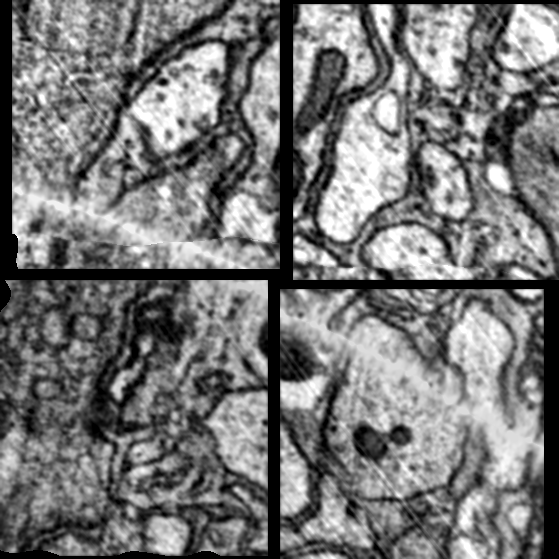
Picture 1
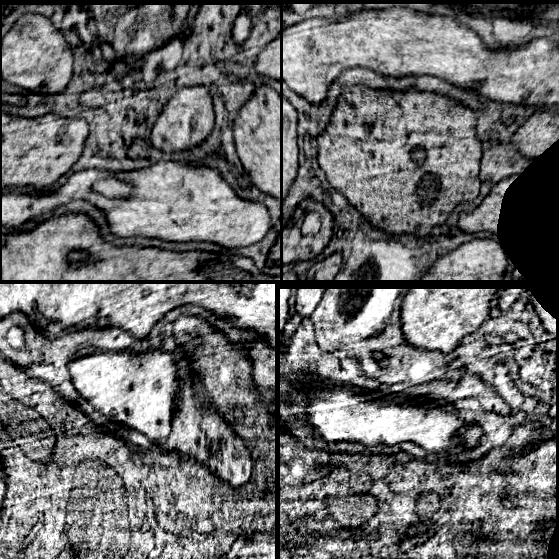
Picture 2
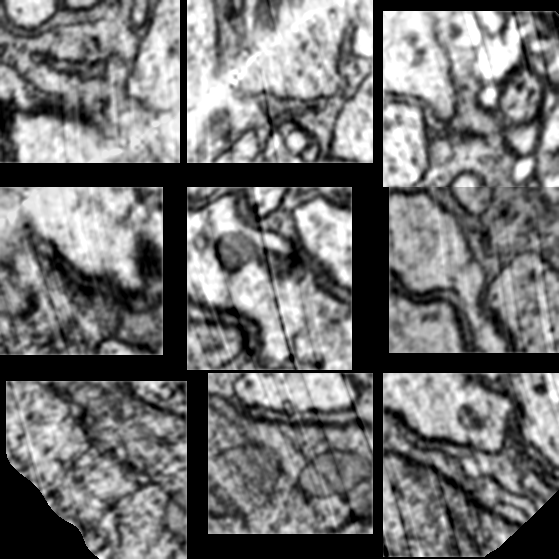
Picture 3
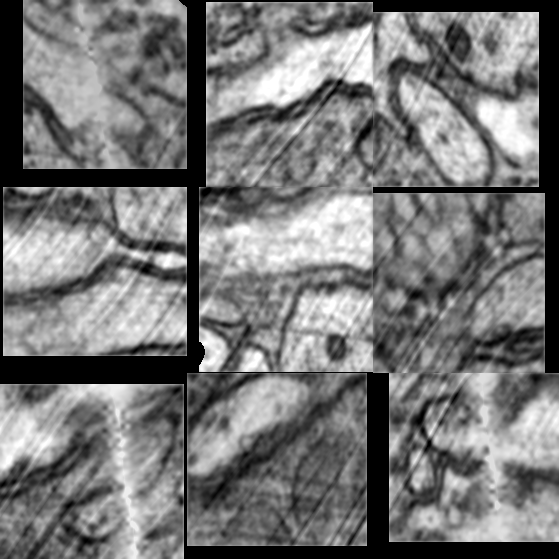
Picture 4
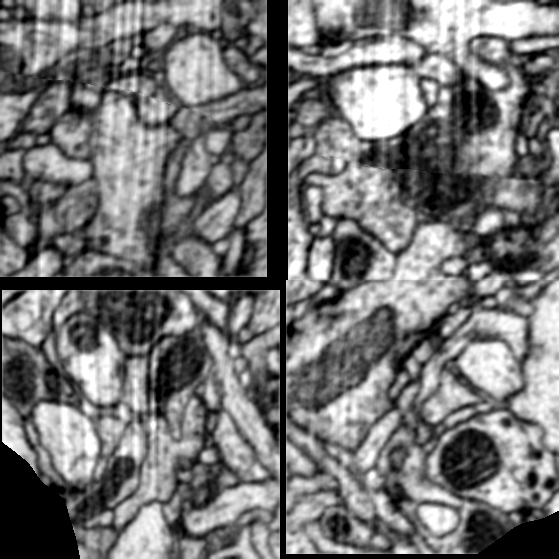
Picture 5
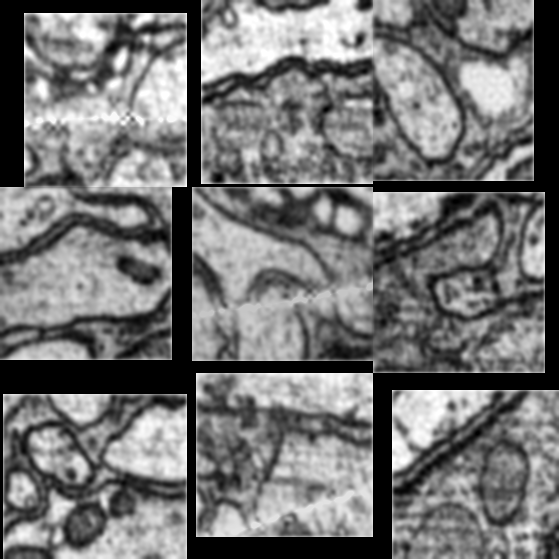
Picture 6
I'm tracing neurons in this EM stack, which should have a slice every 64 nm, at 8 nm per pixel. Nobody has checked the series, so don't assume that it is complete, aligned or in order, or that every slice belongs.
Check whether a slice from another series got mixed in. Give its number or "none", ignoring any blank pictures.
5

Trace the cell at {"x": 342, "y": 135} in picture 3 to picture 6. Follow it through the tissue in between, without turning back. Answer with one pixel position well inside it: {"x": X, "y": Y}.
{"x": 271, "y": 342}

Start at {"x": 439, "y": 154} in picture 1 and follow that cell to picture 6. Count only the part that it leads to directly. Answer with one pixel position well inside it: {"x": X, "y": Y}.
{"x": 358, "y": 315}

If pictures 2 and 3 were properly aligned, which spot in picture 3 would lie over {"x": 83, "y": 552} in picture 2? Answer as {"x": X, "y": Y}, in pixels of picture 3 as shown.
{"x": 222, "y": 508}

